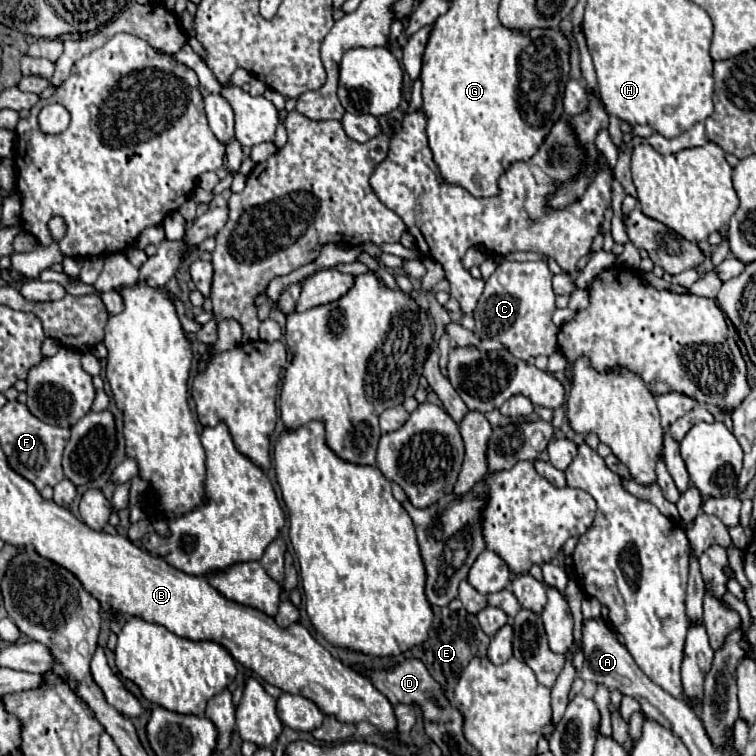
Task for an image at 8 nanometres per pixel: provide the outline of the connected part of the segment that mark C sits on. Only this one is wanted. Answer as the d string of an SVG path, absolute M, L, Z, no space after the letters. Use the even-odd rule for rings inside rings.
M502 260L496 272L486 280L484 292L474 310L474 334L480 340L494 338L504 344L504 348L516 358L530 356L550 356L558 350L558 328L552 322L556 310L552 292L552 274L544 260L538 262L510 262Z

